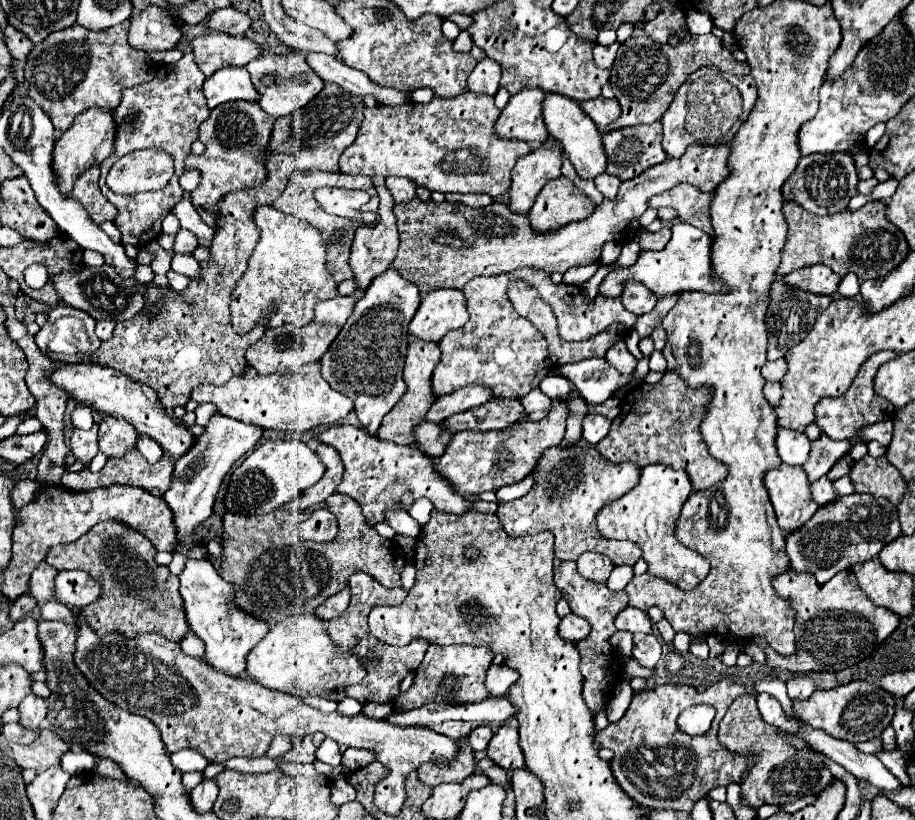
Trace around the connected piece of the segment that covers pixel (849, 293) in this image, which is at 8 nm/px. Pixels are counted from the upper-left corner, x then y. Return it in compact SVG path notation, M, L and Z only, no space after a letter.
M849 272L847 276L843 276L841 284L839 284L839 290L837 290L841 296L845 298L853 298L859 294L859 282L857 282L857 276L853 272Z

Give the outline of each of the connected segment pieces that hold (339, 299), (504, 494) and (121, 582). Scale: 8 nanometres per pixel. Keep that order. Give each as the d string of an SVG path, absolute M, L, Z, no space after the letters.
M335 296L331 300L323 300L315 306L315 316L313 322L315 324L339 324L343 326L351 314L351 308L355 306L355 298L351 296Z
M523 478L521 482L517 484L511 484L511 486L503 486L503 488L497 488L495 494L497 494L497 500L499 502L509 502L509 500L515 500L519 496L525 496L533 486L533 480L527 480Z
M105 520L95 524L79 540L53 546L45 562L53 568L85 570L101 584L101 596L81 608L81 616L95 634L135 638L145 632L157 632L167 640L181 642L191 628L187 626L183 598L179 594L179 578L167 566L159 566L155 556L157 548L141 532L121 520Z

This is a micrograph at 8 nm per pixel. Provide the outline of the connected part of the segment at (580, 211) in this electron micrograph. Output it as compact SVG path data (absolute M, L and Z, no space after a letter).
M561 176L559 180L549 180L541 188L527 218L535 234L547 234L567 226L569 222L591 216L593 210L595 204L585 194L581 194L571 180Z

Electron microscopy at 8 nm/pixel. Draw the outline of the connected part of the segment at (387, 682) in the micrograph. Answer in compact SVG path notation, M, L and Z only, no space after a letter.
M355 572L349 578L347 588L351 590L351 604L349 604L347 612L343 612L343 616L331 620L325 626L331 642L341 652L353 652L367 670L367 678L361 684L347 688L347 696L355 698L361 704L367 704L367 702L389 704L389 700L395 700L395 696L399 694L399 682L403 680L403 676L409 670L417 670L417 666L421 664L429 644L427 644L427 640L413 640L407 646L397 648L397 646L389 646L389 644L375 640L375 636L371 636L371 632L367 630L367 614L371 612L371 608L373 606L397 606L397 604L401 604L407 596L407 592L403 588L391 588L391 590L383 588L377 580L371 580L371 576L367 576L365 572Z

